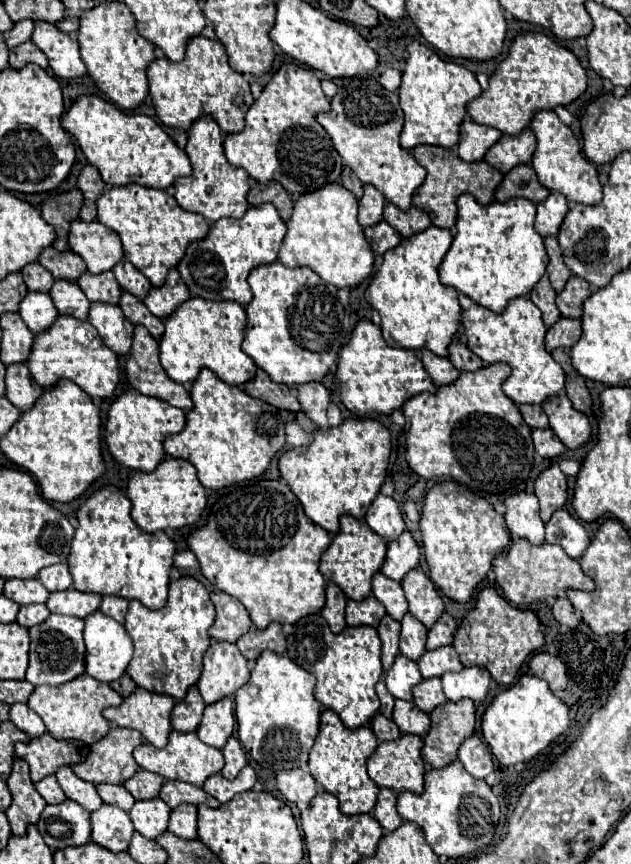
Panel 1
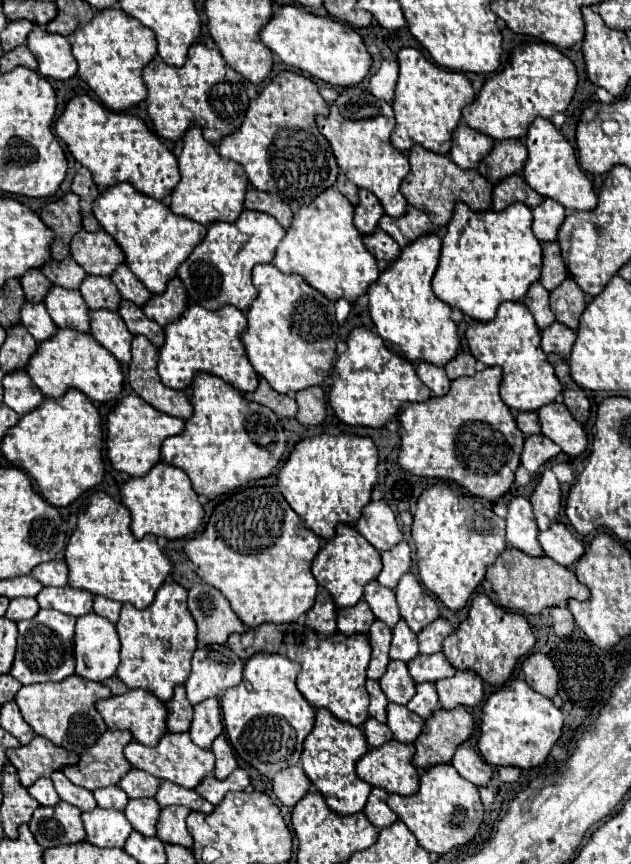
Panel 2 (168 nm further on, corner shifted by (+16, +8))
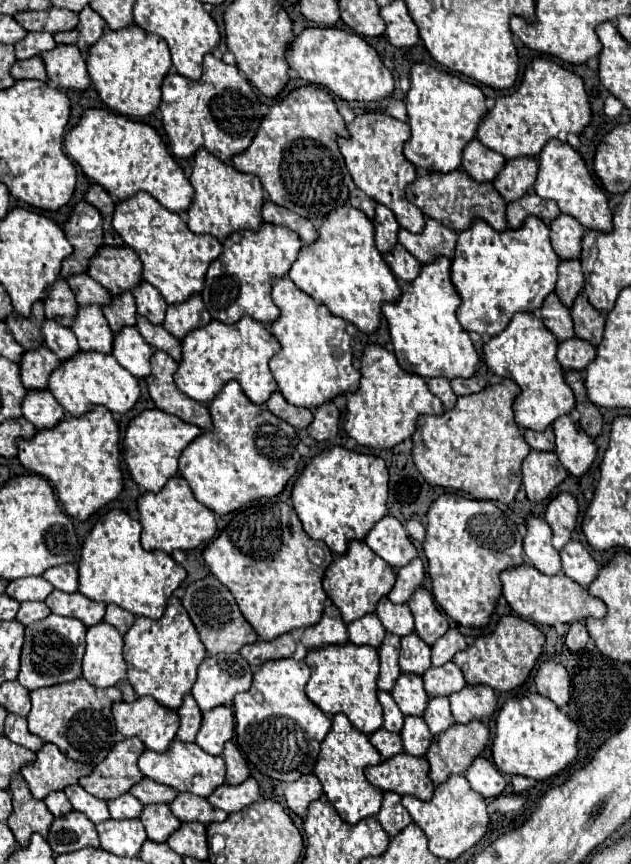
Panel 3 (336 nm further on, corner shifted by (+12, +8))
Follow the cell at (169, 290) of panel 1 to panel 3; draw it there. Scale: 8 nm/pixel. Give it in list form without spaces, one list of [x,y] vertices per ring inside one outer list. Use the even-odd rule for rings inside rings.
[[[194,295],[186,303],[170,305],[166,311],[164,329],[168,329],[176,339],[182,341],[186,337],[186,333],[190,333],[192,329],[198,329],[200,323],[204,325],[204,315],[206,315],[206,323],[210,321],[210,315],[204,311],[206,309],[204,309],[200,295]]]

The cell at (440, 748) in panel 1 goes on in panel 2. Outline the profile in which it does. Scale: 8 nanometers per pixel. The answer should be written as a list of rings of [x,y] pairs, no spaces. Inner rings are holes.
[[[458,705],[456,709],[436,709],[424,723],[424,733],[416,739],[412,763],[422,771],[438,763],[450,763],[456,745],[464,743],[474,729],[472,715]]]

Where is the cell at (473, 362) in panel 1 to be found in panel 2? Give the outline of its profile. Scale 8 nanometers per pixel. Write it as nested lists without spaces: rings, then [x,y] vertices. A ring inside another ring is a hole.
[[[460,351],[456,353],[456,357],[452,357],[452,361],[448,361],[448,365],[444,365],[444,371],[448,379],[456,379],[462,375],[474,375],[476,373],[474,365],[476,365],[476,359],[470,353]]]

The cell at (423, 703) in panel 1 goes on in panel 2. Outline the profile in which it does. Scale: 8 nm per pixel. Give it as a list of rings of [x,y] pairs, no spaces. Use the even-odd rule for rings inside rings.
[[[424,683],[424,685],[416,685],[416,695],[412,697],[412,701],[408,701],[406,705],[412,713],[420,715],[422,719],[430,717],[432,711],[436,711],[440,707],[438,703],[438,695],[432,683]]]

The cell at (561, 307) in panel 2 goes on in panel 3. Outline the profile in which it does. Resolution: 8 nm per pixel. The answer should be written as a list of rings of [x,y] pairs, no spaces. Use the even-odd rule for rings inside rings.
[[[578,297],[570,309],[574,319],[574,331],[576,337],[588,341],[590,345],[600,345],[600,337],[604,333],[604,315],[596,311],[586,297]]]

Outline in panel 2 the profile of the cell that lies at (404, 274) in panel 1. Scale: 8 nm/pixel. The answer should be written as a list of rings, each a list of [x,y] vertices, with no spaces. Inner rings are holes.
[[[424,233],[410,245],[406,245],[396,261],[380,273],[380,277],[368,287],[368,309],[376,325],[378,335],[386,341],[390,351],[406,357],[408,361],[428,361],[434,365],[446,365],[458,351],[458,327],[450,317],[450,305],[440,301],[432,289],[430,279],[436,271],[442,239],[436,233]]]

